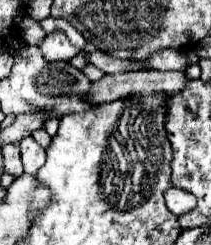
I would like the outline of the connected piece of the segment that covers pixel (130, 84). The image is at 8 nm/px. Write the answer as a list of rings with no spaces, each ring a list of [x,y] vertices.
[[[119,72],[97,80],[89,94],[85,94],[85,100],[89,104],[101,104],[131,94],[181,92],[189,82],[185,72]]]

